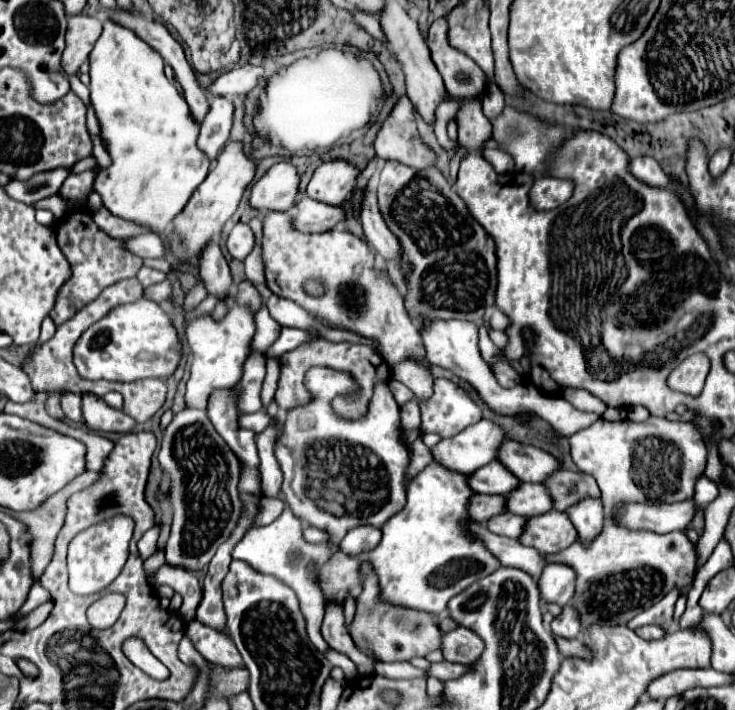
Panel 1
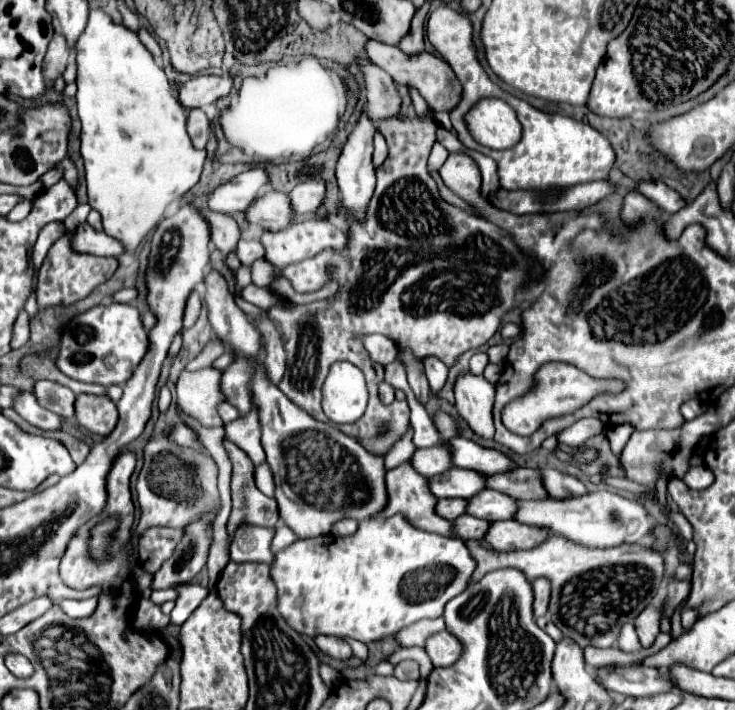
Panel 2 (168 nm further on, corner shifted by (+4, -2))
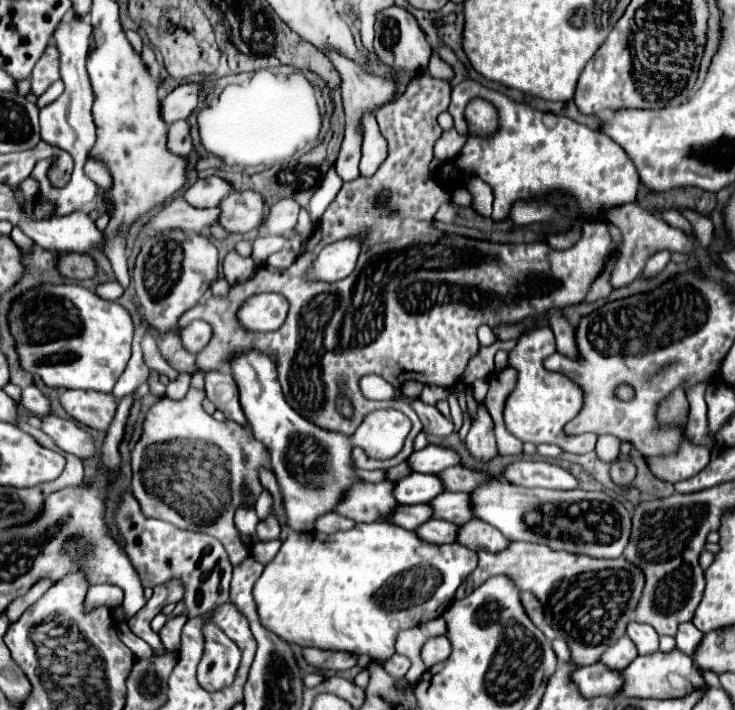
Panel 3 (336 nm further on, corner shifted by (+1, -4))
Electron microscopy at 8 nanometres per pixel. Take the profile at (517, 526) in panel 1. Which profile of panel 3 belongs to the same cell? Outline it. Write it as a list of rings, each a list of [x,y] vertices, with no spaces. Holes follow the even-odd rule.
[[[433,519],[427,521],[425,525],[421,525],[417,529],[417,535],[423,537],[427,543],[457,543],[457,533],[459,533],[459,525],[443,521],[443,519]]]

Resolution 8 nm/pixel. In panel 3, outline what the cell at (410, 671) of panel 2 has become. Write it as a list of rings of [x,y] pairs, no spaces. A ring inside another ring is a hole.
[[[393,655],[393,657],[389,657],[387,663],[383,665],[383,669],[385,669],[391,677],[395,677],[395,679],[405,677],[405,673],[409,671],[409,667],[411,667],[409,659],[405,659],[405,657],[401,657],[401,655]]]

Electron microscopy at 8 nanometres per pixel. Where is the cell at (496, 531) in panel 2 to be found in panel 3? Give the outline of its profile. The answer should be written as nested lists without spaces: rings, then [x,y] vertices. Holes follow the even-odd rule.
[[[473,519],[469,521],[469,525],[461,527],[461,537],[457,537],[461,545],[473,549],[473,551],[491,551],[491,553],[499,553],[501,549],[509,547],[509,539],[503,537],[503,533],[499,533],[493,525],[481,521],[481,519]]]

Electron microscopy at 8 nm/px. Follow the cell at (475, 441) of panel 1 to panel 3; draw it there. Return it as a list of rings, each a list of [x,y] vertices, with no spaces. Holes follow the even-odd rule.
[[[403,461],[403,463],[399,463],[399,465],[395,465],[395,467],[391,467],[391,469],[387,471],[387,479],[395,479],[395,481],[399,481],[399,479],[407,477],[409,473],[411,473],[409,463],[407,463],[407,461]]]

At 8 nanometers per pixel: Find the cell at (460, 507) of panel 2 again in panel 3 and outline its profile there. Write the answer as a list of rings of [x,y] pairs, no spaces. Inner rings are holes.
[[[401,505],[397,513],[393,513],[395,525],[401,525],[405,529],[417,529],[425,521],[433,519],[433,507],[431,505]]]

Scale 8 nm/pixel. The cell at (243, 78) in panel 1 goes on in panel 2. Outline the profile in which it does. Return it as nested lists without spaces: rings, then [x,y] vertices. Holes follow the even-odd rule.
[[[200,75],[200,77],[192,77],[190,81],[186,81],[180,87],[178,101],[188,111],[194,107],[210,105],[220,97],[226,97],[230,93],[230,89],[232,89],[232,77],[230,75],[224,75],[224,77]]]

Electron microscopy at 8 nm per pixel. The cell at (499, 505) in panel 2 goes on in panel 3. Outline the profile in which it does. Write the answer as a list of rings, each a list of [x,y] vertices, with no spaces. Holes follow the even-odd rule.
[[[445,491],[437,501],[431,501],[433,509],[437,509],[437,517],[445,521],[453,521],[457,525],[465,525],[467,521],[475,519],[473,515],[473,501],[469,493],[451,493]]]

